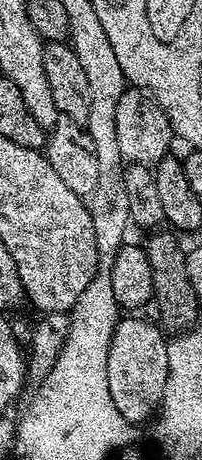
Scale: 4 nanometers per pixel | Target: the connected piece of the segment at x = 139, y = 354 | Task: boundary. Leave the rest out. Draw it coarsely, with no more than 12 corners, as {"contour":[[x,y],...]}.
{"contour":[[138,316],[108,348],[108,392],[142,424],[161,407],[167,335]]}

